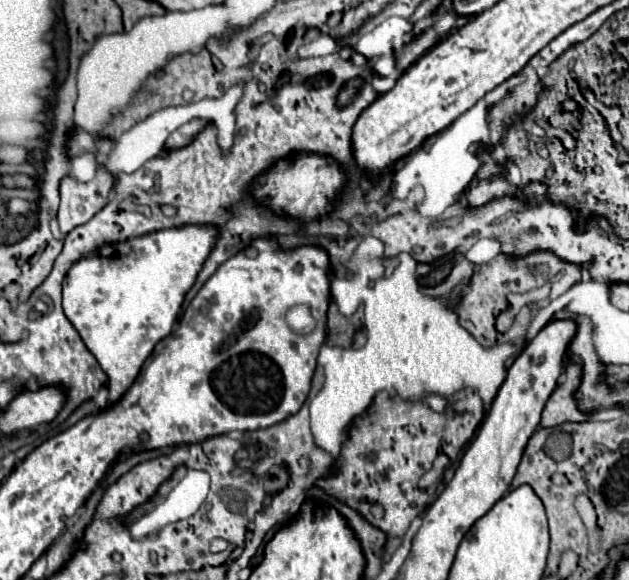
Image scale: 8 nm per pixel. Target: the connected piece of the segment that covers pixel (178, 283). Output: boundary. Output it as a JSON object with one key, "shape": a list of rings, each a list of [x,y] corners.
{"shape":[[[185,226],[185,228],[169,228],[155,230],[143,236],[127,238],[125,242],[105,244],[97,248],[93,256],[79,258],[67,272],[63,282],[63,310],[65,316],[73,322],[77,332],[81,334],[89,352],[97,358],[105,374],[109,376],[109,402],[107,408],[117,404],[125,390],[135,382],[141,364],[151,354],[153,346],[171,334],[177,314],[181,310],[183,298],[187,290],[193,286],[207,254],[211,252],[217,240],[217,230],[211,226]]]}

